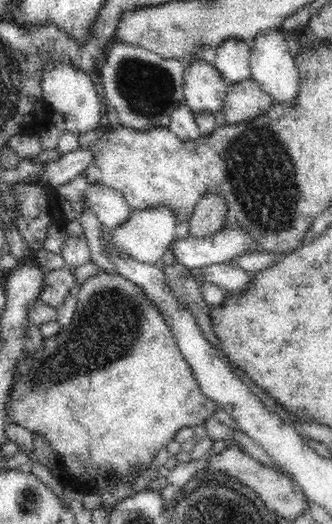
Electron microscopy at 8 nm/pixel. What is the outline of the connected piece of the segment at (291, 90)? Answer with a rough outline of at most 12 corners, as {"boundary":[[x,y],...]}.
{"boundary":[[277,30],[250,46],[251,78],[275,103],[294,102],[298,67]]}

